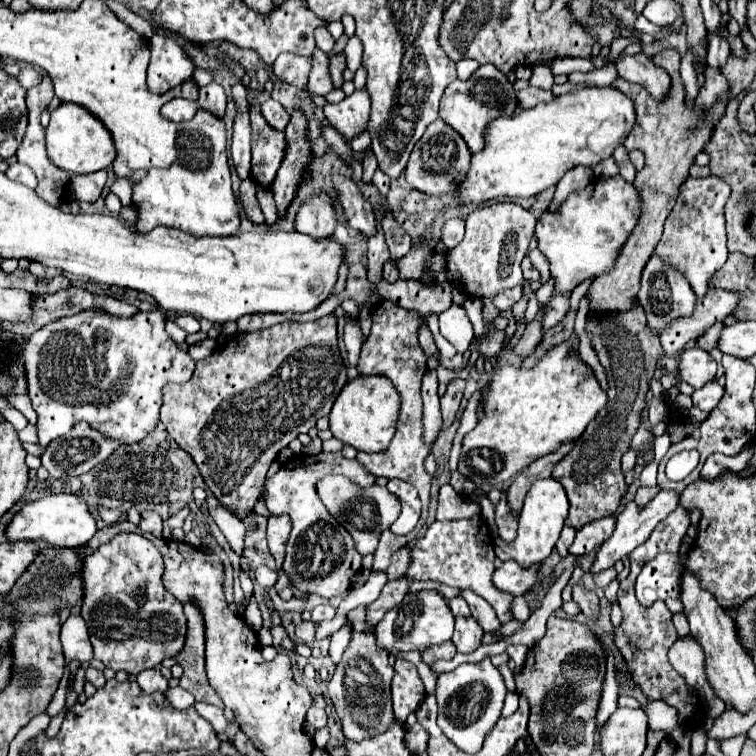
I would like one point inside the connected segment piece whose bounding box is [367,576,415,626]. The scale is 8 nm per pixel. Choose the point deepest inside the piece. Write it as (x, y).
(392, 594)

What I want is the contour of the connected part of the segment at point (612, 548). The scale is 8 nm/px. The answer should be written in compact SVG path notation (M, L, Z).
M661 490L661 492L659 492L649 504L645 504L645 506L639 506L639 504L635 504L635 502L629 502L629 504L619 512L619 516L617 516L617 528L615 528L613 536L611 536L609 540L605 540L605 542L601 544L601 548L595 552L595 562L593 562L593 566L591 566L591 572L595 574L595 572L601 572L601 570L605 570L605 568L611 568L617 560L621 560L623 556L629 556L637 546L641 546L641 544L649 538L649 534L655 530L655 526L657 526L659 522L663 522L663 520L679 506L679 498L681 498L681 494L675 492L675 490Z

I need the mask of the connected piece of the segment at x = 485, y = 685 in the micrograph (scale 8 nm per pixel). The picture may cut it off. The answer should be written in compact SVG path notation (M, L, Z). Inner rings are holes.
M483 660L481 664L461 664L453 672L437 678L435 694L439 698L439 714L445 716L443 734L463 752L477 754L483 748L487 734L497 724L507 694L499 670L491 664L491 660Z

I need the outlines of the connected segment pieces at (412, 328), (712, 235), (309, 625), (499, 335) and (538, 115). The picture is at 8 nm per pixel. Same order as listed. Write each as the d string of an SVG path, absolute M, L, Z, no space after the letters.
M385 300L373 308L373 326L371 334L367 336L357 370L361 374L385 374L393 380L395 388L401 394L401 416L397 420L397 432L389 444L387 450L367 454L367 452L357 452L359 464L375 474L375 476L385 476L385 478L403 478L409 484L413 484L419 490L421 498L423 526L427 520L427 510L429 510L429 488L431 488L431 476L423 468L423 460L429 454L429 450L421 442L423 434L423 424L421 424L421 412L423 412L423 402L421 402L421 380L427 372L427 358L425 352L419 346L417 340L417 328L419 328L419 314L413 310L405 310L395 306L393 302Z
M715 176L687 178L681 184L677 202L665 222L665 232L653 250L653 254L659 256L665 266L681 272L689 280L697 300L707 296L711 276L727 262L727 232L723 206L729 194L729 186Z
M301 622L301 624L297 626L295 634L297 634L299 640L303 640L305 644L309 644L309 642L315 640L315 624L313 624L313 622Z
M497 202L491 206L479 206L467 216L467 232L461 244L457 244L447 254L447 272L449 280L465 294L467 298L477 298L483 302L483 336L471 342L471 348L477 350L485 360L493 360L505 342L505 330L495 330L493 322L501 318L501 310L493 304L495 296L507 288L519 286L523 282L521 260L529 250L529 242L535 234L537 218L533 212L525 210L513 202Z
M575 88L549 104L539 104L537 108L523 110L511 118L497 118L485 130L487 146L473 154L473 164L469 168L467 180L459 184L457 196L463 196L465 204L481 204L495 198L529 198L541 194L543 190L555 186L563 174L575 166L593 168L607 160L613 150L625 142L631 128L637 122L637 112L633 100L617 88Z

